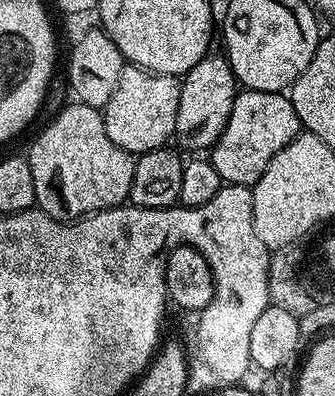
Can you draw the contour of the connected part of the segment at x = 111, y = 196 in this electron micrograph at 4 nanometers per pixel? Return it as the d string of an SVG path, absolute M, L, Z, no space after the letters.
M69 102L46 124L49 125L34 138L33 145L27 151L31 178L35 178L36 207L53 220L62 222L79 220L95 212L106 212L108 208L122 207L128 201L131 190L134 157L107 138L104 115L86 104Z

